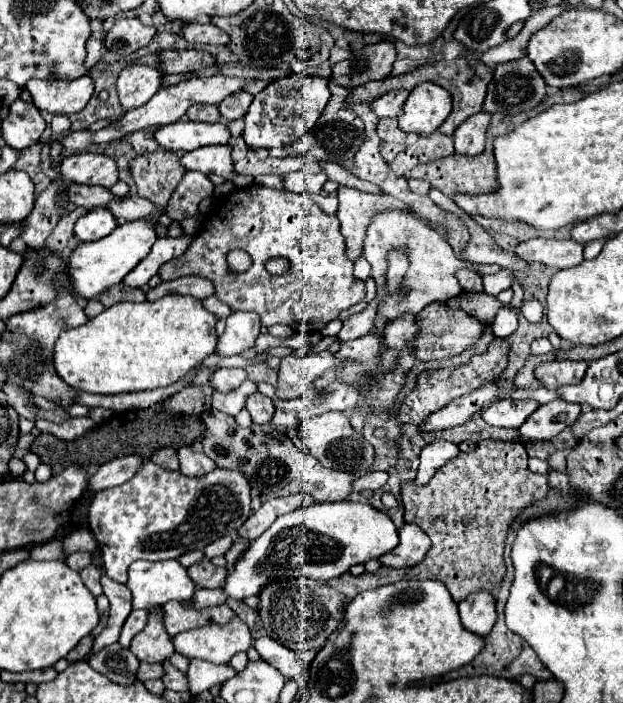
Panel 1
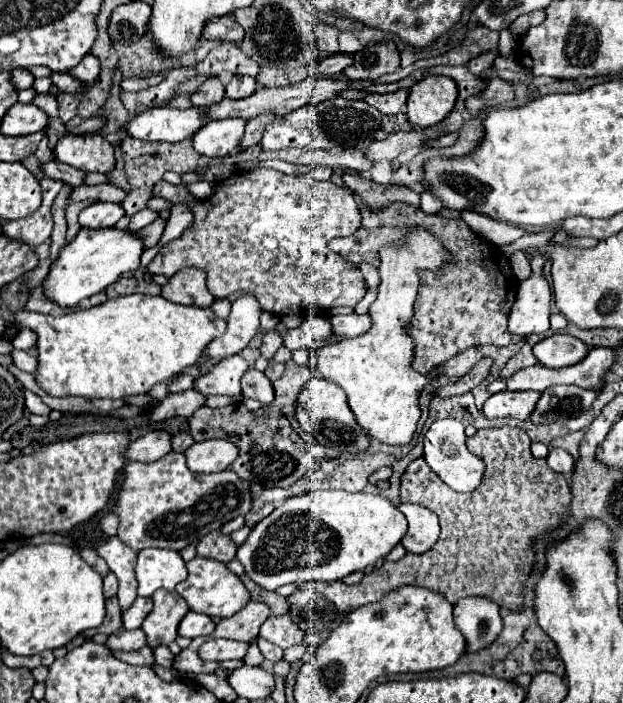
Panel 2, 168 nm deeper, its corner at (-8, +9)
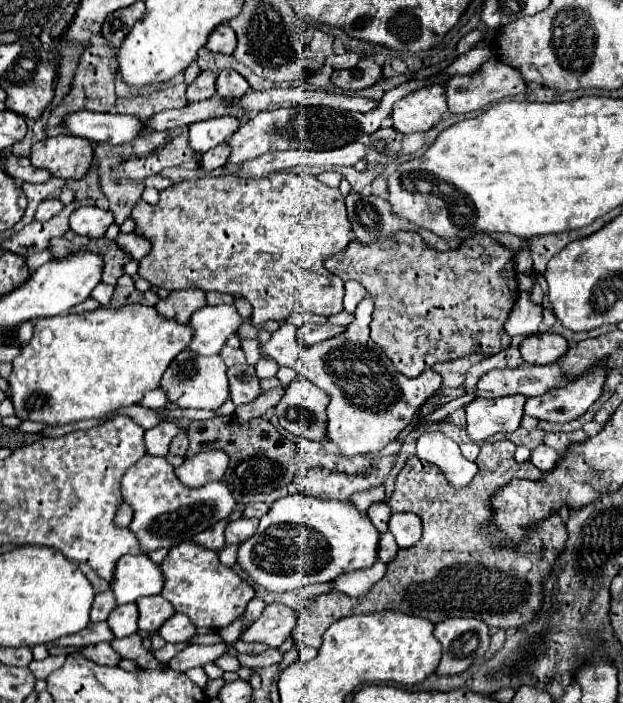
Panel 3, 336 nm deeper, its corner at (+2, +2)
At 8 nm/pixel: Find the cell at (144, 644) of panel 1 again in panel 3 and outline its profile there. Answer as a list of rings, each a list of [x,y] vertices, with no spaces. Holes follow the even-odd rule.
[[[162,595],[154,597],[144,597],[136,601],[138,605],[138,629],[148,631],[148,633],[158,633],[160,627],[176,613],[172,603],[168,603]]]

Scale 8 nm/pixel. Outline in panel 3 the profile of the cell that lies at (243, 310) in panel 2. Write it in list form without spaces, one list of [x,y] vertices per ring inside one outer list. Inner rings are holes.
[[[234,305],[202,307],[190,319],[190,327],[194,329],[190,351],[202,357],[220,355],[228,337],[234,335],[240,329],[240,325],[242,325],[242,317]]]

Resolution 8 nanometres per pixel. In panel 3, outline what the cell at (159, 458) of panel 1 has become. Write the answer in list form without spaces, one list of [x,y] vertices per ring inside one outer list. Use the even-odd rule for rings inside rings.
[[[182,431],[180,435],[176,435],[176,439],[172,439],[172,443],[170,443],[170,453],[184,457],[186,451],[188,451],[188,437],[186,437],[186,433]]]

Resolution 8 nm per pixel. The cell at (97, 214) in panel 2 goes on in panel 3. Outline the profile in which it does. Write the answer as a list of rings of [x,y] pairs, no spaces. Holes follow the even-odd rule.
[[[80,207],[70,215],[70,229],[76,235],[84,237],[104,237],[106,229],[114,223],[114,217],[110,211],[98,209],[98,207]]]

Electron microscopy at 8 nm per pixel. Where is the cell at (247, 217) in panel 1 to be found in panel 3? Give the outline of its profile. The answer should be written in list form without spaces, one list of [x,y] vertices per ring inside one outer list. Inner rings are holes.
[[[272,173],[260,179],[240,179],[236,175],[204,177],[182,181],[160,191],[160,201],[150,205],[138,201],[132,209],[136,233],[152,241],[152,251],[140,261],[138,275],[168,291],[198,287],[218,293],[240,293],[254,309],[254,325],[268,319],[286,321],[294,313],[336,315],[342,311],[344,281],[326,271],[324,261],[346,249],[350,243],[350,221],[344,197],[338,189],[326,187],[310,173]]]

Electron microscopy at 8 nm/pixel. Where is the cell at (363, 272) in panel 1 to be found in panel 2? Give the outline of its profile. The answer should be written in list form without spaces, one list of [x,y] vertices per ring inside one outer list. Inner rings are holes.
[[[362,264],[360,266],[360,272],[364,276],[364,282],[366,282],[366,290],[374,290],[378,286],[378,270],[370,264]]]

